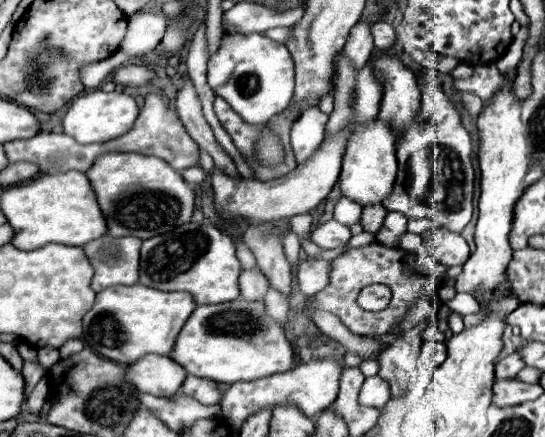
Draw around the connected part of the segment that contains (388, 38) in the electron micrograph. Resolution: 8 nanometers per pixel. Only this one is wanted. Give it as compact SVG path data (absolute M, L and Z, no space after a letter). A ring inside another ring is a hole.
M376 22L372 26L372 36L374 36L374 44L378 50L384 48L392 48L398 40L398 30L392 22Z

